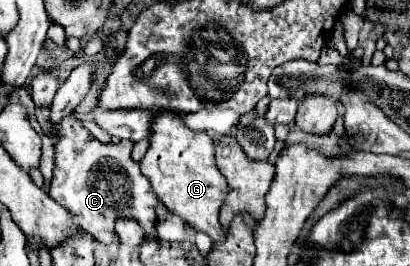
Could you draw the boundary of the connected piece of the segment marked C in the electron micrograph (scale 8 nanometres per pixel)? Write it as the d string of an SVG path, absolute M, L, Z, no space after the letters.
M72 112L72 114L68 114L66 118L62 118L58 124L56 124L56 134L58 134L58 140L56 140L56 168L54 168L54 178L52 178L52 184L50 184L50 196L54 198L54 200L58 200L58 204L62 204L64 208L68 208L72 214L74 214L74 220L76 220L76 224L84 230L84 232L88 232L90 236L94 236L96 240L100 240L102 244L106 244L106 246L112 246L112 248L118 248L120 246L120 238L118 238L118 234L116 234L116 230L114 230L114 226L116 226L116 222L118 222L118 218L130 218L130 220L134 220L134 222L138 222L140 224L140 228L144 230L144 240L154 240L154 242L158 242L156 238L154 238L154 232L156 232L156 226L158 226L158 214L156 214L156 208L158 208L158 198L156 198L156 194L152 192L152 186L150 186L150 180L140 172L140 162L136 162L136 160L132 160L132 146L134 146L134 142L130 142L130 140L120 140L120 142L108 142L108 144L104 144L104 142L100 142L100 140L96 140L86 128L84 128L84 124L82 124L82 120L80 118L76 118L76 114Z

